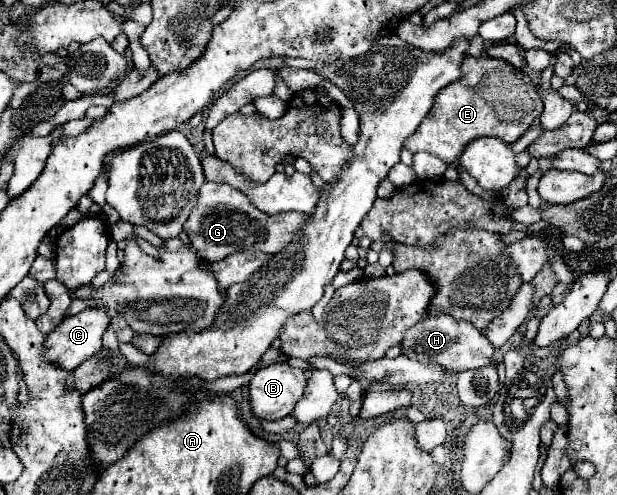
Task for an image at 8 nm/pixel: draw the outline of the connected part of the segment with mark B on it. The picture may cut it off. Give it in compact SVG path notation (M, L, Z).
M275 363L263 369L257 369L253 379L249 381L249 403L257 417L275 421L285 415L289 415L297 403L297 399L303 395L303 389L307 385L307 377L301 369L293 369L287 363Z

